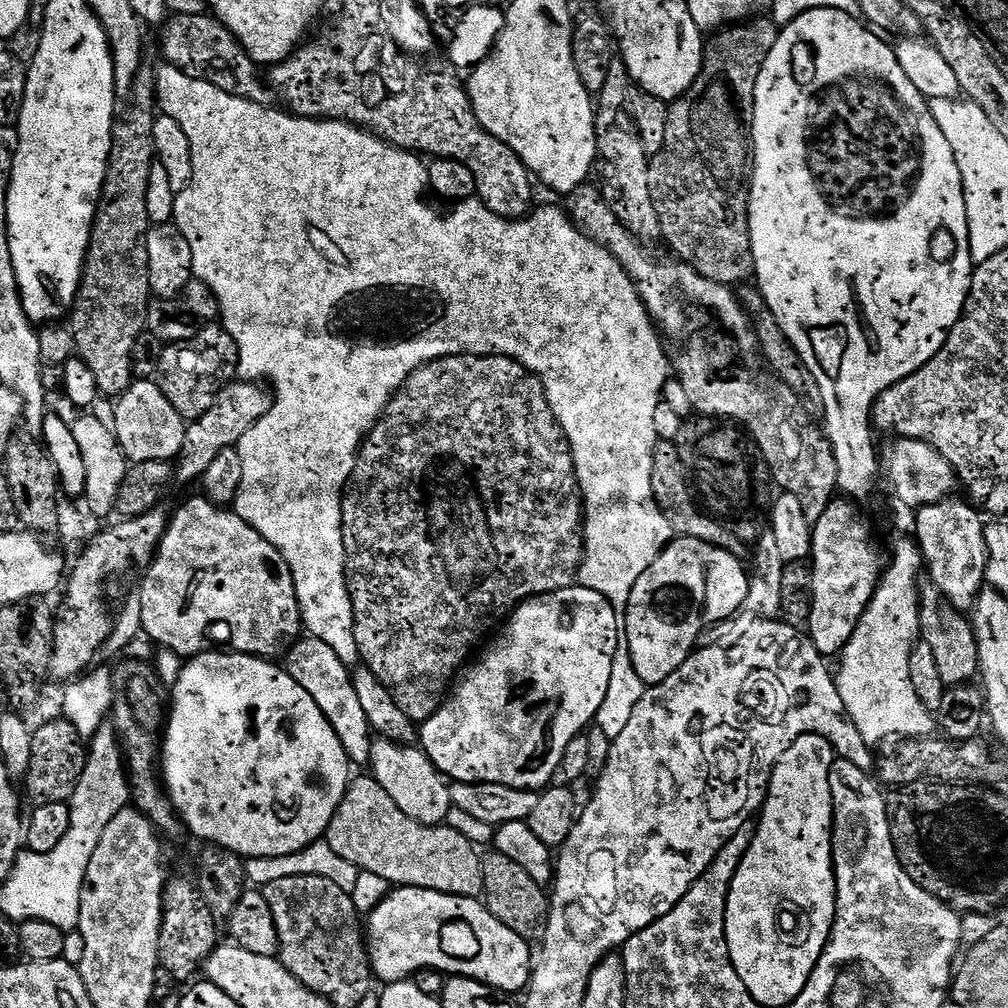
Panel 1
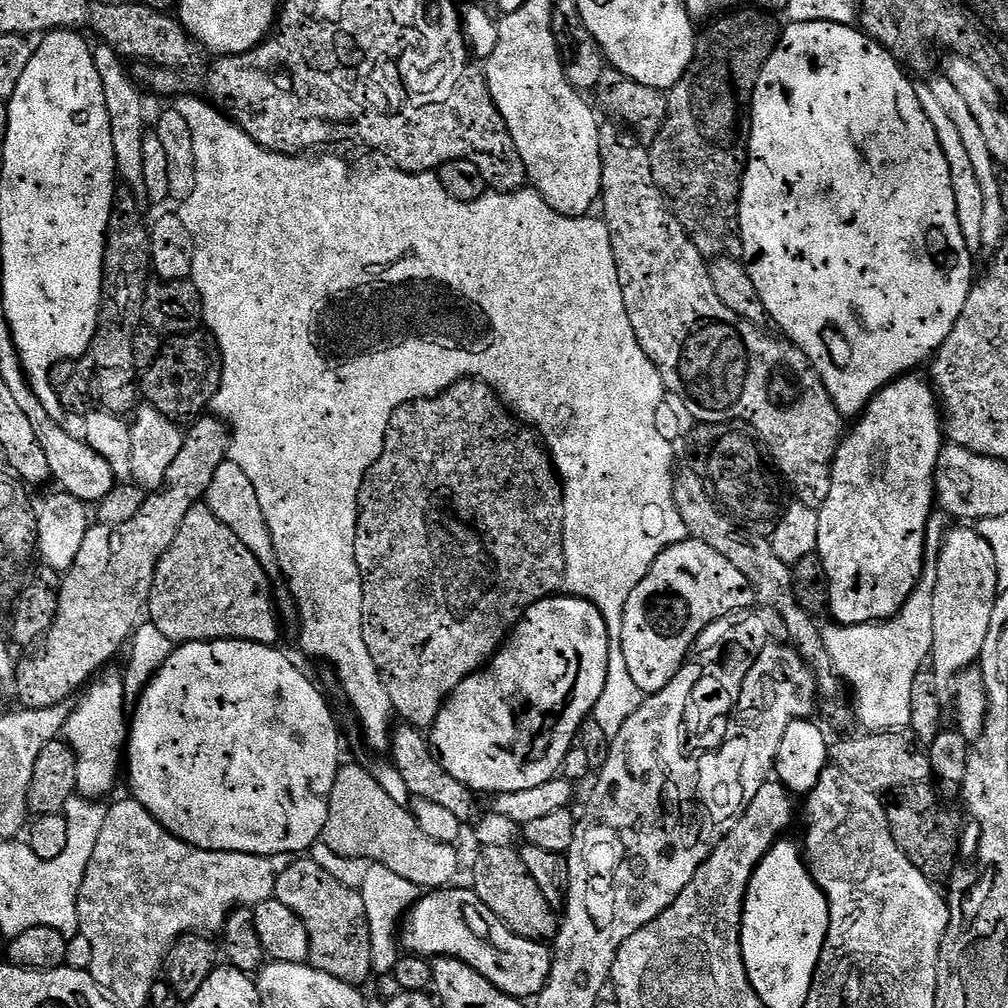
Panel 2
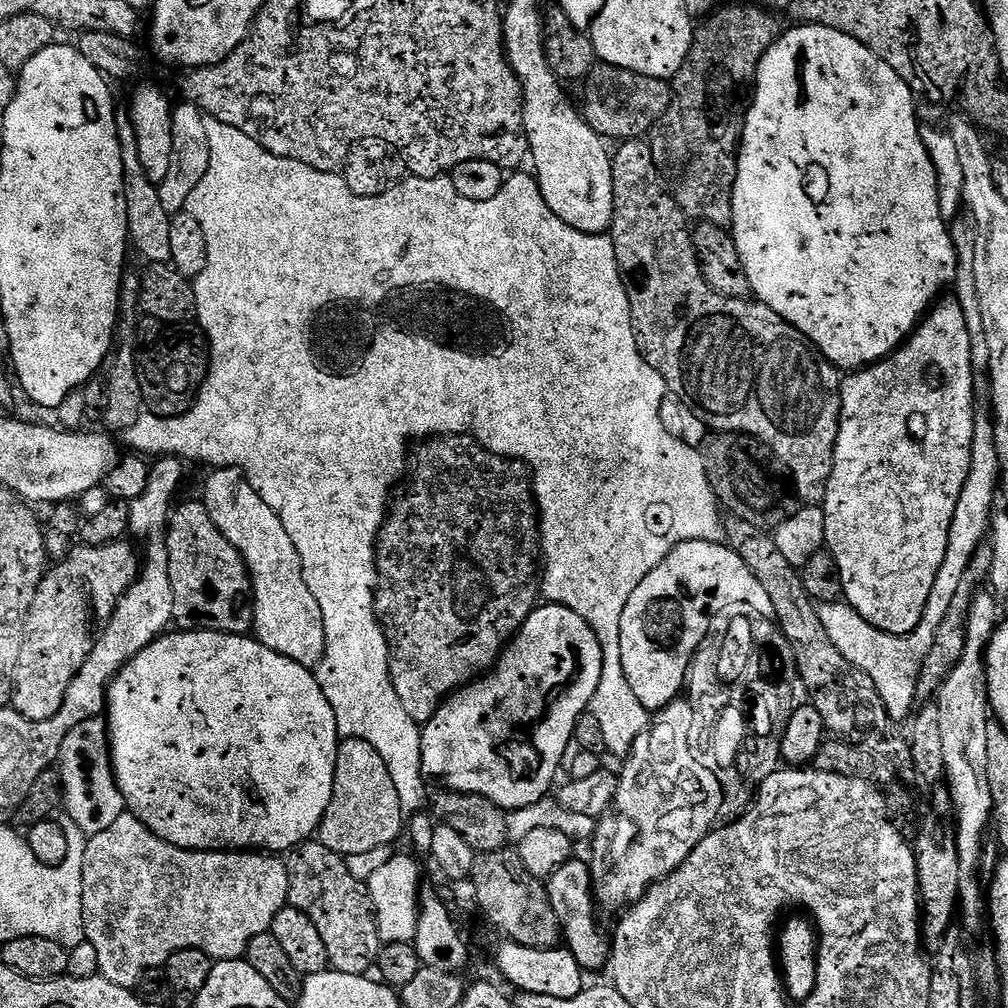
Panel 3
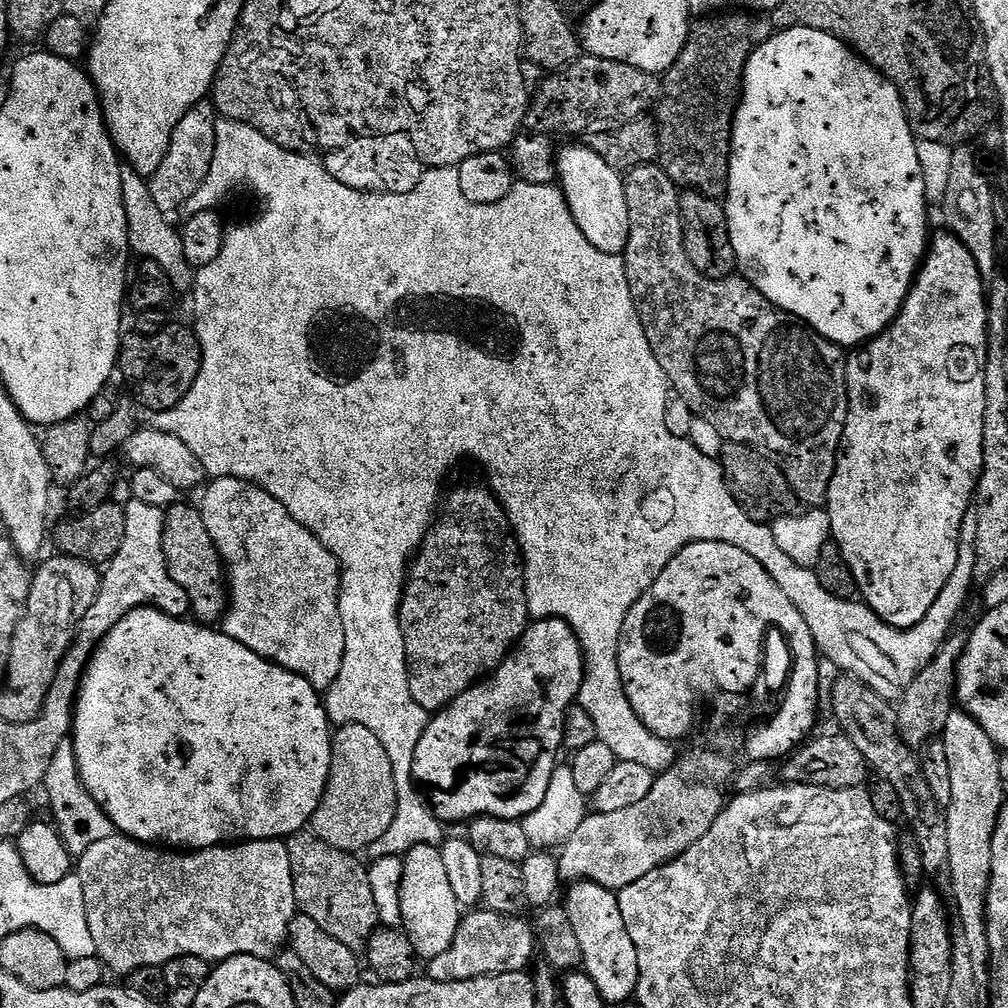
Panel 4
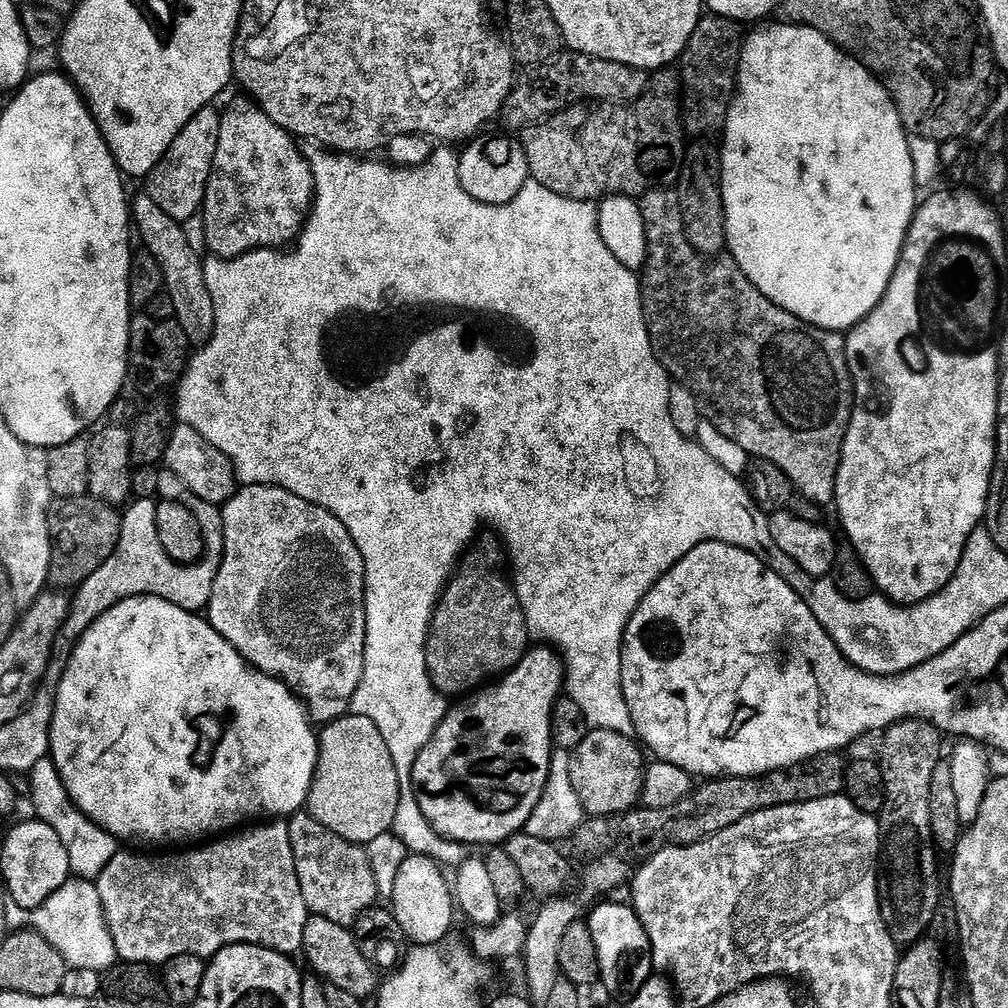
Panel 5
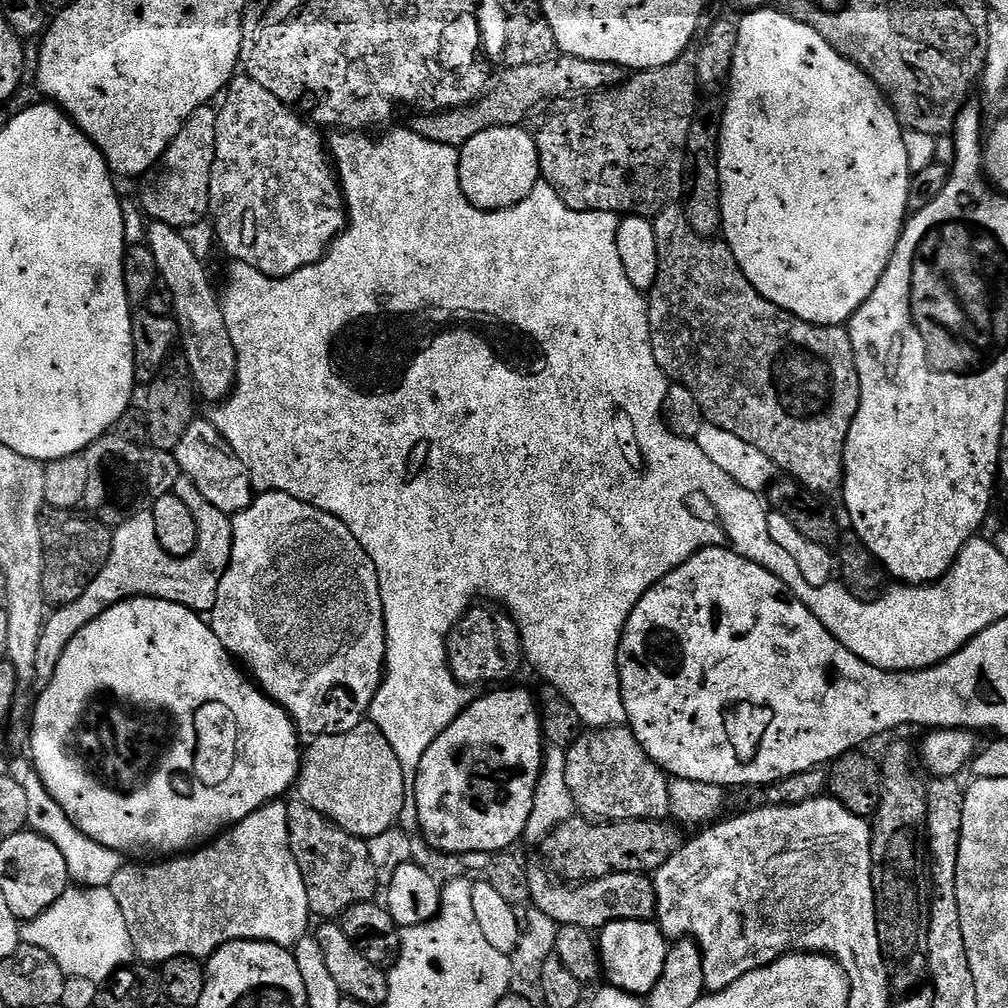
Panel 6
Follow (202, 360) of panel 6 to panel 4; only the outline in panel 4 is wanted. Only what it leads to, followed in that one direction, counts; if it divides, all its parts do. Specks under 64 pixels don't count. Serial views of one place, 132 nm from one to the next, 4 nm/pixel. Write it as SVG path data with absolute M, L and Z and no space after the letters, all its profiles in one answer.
M126 162L121 163L120 173L122 174L122 202L126 206L126 222L128 223L128 247L137 257L147 258L158 262L162 270L166 270L166 278L177 290L184 288L191 289L196 282L196 272L192 263L188 261L186 250L183 249L183 235L181 229L173 221L158 210L154 202L154 194L150 194L148 180L138 174Z

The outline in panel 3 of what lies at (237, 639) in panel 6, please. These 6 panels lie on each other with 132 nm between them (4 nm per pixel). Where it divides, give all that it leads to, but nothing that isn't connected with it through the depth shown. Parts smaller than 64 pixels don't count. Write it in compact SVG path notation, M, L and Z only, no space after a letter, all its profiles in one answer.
M217 468L213 476L204 484L202 502L218 530L226 534L230 546L234 546L242 554L244 565L248 567L248 575L252 578L252 622L255 639L262 646L298 662L302 667L312 670L324 657L326 634L322 622L322 606L318 606L314 594L310 594L310 586L306 586L306 578L302 574L302 562L298 550L294 550L294 542L290 542L290 534L286 534L286 526L274 514L266 502L250 486L239 468Z

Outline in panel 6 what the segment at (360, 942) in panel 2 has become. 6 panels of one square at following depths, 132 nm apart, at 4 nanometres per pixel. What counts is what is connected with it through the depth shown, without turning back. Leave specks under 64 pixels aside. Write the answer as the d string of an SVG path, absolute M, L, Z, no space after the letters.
M296 798L288 804L288 829L290 830L290 850L302 870L306 882L308 910L313 917L339 918L346 909L355 904L367 904L378 891L375 868L370 858L368 841L351 836L318 810L306 806Z

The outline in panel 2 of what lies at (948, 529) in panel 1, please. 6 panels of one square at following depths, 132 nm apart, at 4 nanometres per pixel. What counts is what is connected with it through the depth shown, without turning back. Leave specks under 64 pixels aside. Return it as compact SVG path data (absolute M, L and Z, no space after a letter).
M956 526L945 538L934 567L936 585L932 599L930 668L936 673L939 684L948 686L958 673L965 672L979 661L986 642L986 630L990 630L990 614L994 614L994 602L1001 587L994 550L990 548L990 542L982 538L980 531L972 526Z

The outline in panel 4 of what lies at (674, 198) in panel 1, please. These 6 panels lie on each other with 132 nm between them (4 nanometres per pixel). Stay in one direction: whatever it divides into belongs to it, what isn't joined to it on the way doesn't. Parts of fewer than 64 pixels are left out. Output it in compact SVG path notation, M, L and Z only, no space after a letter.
M732 10L727 14L712 14L691 25L688 29L686 46L682 54L662 76L662 103L655 113L660 154L659 167L681 190L697 192L712 200L720 200L728 195L728 175L732 157L732 121L736 119L736 109L740 103L744 87L744 71L758 46L762 46L774 34L767 19L759 20L759 15L745 14Z

